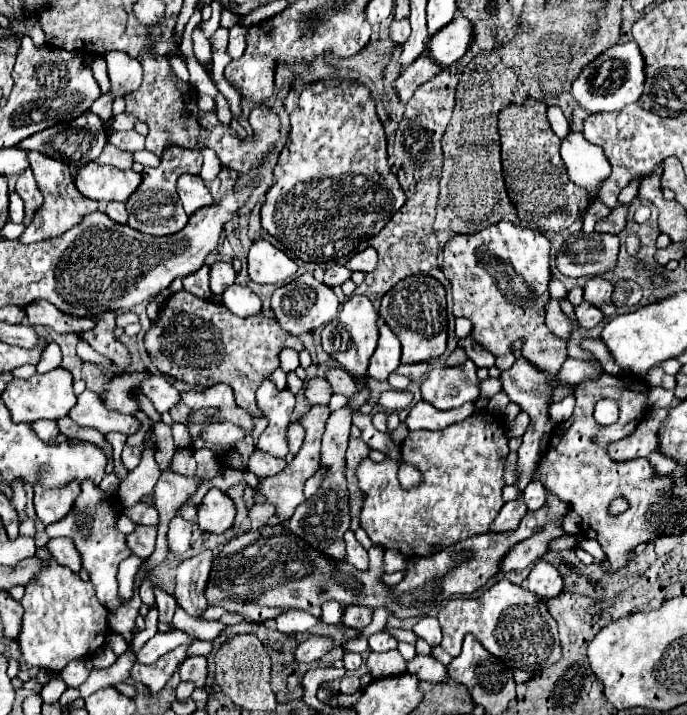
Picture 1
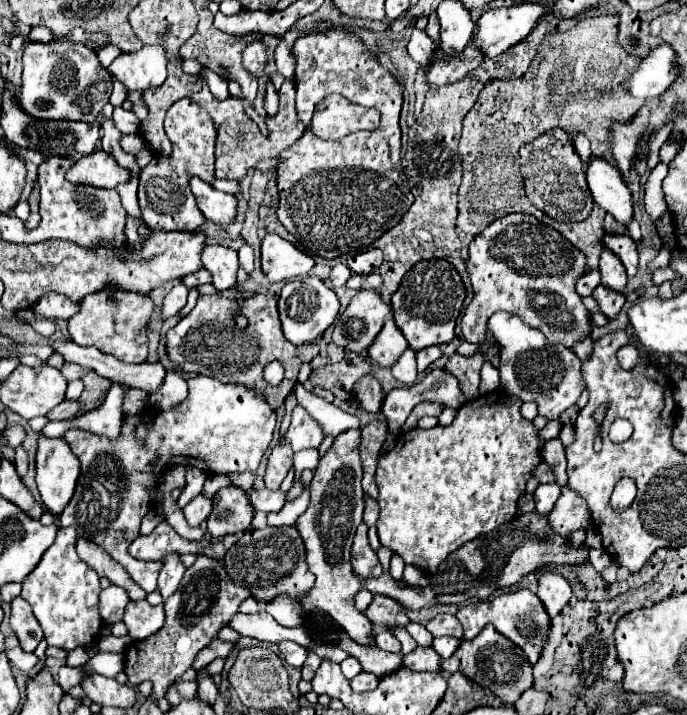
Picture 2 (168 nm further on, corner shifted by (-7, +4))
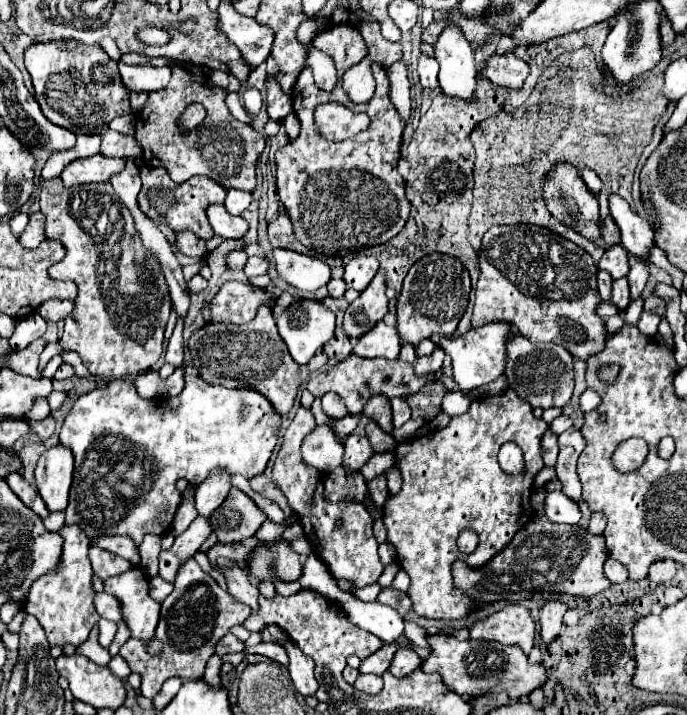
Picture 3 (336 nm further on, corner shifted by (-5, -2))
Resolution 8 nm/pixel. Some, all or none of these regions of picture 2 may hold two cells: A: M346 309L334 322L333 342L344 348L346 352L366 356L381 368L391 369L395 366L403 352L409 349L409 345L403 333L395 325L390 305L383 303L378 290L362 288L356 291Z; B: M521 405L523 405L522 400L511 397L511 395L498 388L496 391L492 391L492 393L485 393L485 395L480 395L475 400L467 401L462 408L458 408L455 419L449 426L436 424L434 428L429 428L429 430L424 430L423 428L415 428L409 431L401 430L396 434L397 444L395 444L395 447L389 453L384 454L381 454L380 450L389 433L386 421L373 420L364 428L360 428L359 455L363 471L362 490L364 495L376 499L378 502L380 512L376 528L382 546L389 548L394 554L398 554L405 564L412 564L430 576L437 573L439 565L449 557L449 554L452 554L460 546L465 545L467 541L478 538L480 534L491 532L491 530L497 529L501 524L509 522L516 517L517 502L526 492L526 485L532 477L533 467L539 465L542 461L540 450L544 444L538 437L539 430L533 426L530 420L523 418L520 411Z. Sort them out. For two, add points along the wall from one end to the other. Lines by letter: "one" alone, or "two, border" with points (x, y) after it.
A: two, border (390, 316), (383, 322), (372, 344), (366, 350), (366, 355)
B: two, border (381, 454), (378, 457), (374, 471), (374, 482), (377, 488), (376, 499)

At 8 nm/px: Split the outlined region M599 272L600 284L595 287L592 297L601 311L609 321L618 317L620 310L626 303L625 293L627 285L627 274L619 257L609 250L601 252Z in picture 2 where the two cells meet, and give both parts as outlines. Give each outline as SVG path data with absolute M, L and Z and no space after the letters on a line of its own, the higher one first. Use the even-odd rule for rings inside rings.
M603 249L600 255L601 261L598 266L601 276L600 283L605 288L614 290L625 297L628 277L623 263L619 260L619 257L615 256L609 250Z
M601 283L593 290L592 297L597 301L598 311L601 311L609 321L615 320L618 317L620 310L622 310L622 307L626 303L623 295L605 288Z

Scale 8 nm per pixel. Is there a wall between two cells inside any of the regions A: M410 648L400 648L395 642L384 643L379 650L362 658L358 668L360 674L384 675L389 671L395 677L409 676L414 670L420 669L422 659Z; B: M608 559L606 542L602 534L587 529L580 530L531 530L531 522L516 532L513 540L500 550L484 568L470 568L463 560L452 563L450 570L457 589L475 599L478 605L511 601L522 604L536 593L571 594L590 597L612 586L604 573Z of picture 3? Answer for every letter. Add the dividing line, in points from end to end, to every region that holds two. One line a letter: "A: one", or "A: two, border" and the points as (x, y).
A: two, border (398, 647), (392, 655), (388, 670)
B: one

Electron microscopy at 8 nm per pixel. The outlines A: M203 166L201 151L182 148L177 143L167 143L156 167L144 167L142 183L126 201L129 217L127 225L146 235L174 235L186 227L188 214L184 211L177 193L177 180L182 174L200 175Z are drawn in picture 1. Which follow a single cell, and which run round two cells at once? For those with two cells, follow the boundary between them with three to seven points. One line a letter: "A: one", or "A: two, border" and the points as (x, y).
A: one

